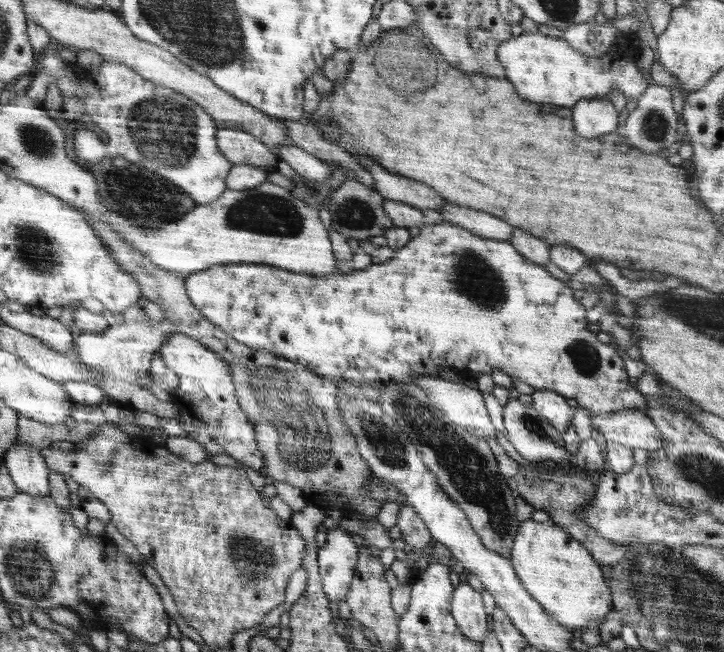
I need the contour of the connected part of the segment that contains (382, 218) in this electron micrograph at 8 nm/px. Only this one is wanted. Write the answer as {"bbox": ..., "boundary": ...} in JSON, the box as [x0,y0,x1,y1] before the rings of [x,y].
{"bbox":[326,179,393,241],"boundary":[[[354,179],[347,180],[330,194],[330,202],[326,206],[332,218],[330,228],[347,239],[375,241],[389,228],[393,227],[392,219],[384,210],[384,202],[385,198],[372,187],[359,183]]]}

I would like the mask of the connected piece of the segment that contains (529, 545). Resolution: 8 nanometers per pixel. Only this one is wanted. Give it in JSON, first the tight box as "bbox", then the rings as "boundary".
{"bbox":[510,519,614,631],"boundary":[[[532,519],[524,521],[520,524],[518,534],[515,536],[510,558],[515,572],[523,581],[524,588],[527,588],[527,591],[539,601],[542,608],[554,620],[570,631],[578,628],[580,630],[593,629],[594,627],[598,629],[605,622],[606,616],[614,610],[612,588],[603,576],[601,565],[594,560],[593,554],[585,545],[580,544],[580,541],[577,541],[558,525],[550,522],[539,523]]]}

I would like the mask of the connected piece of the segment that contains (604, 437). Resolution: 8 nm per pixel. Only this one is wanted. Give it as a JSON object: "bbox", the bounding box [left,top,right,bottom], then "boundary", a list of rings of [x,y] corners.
{"bbox":[592,409,663,450],"boundary":[[[623,409],[612,415],[592,417],[595,436],[601,441],[614,441],[628,448],[658,450],[663,436],[651,419],[638,409]]]}

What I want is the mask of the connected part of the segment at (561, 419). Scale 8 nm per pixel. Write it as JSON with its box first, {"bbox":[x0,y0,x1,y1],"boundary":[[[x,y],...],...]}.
{"bbox":[532,390,574,433],"boundary":[[[535,390],[532,394],[533,408],[546,418],[560,433],[566,432],[571,427],[574,419],[574,410],[568,406],[566,397],[552,390]]]}

